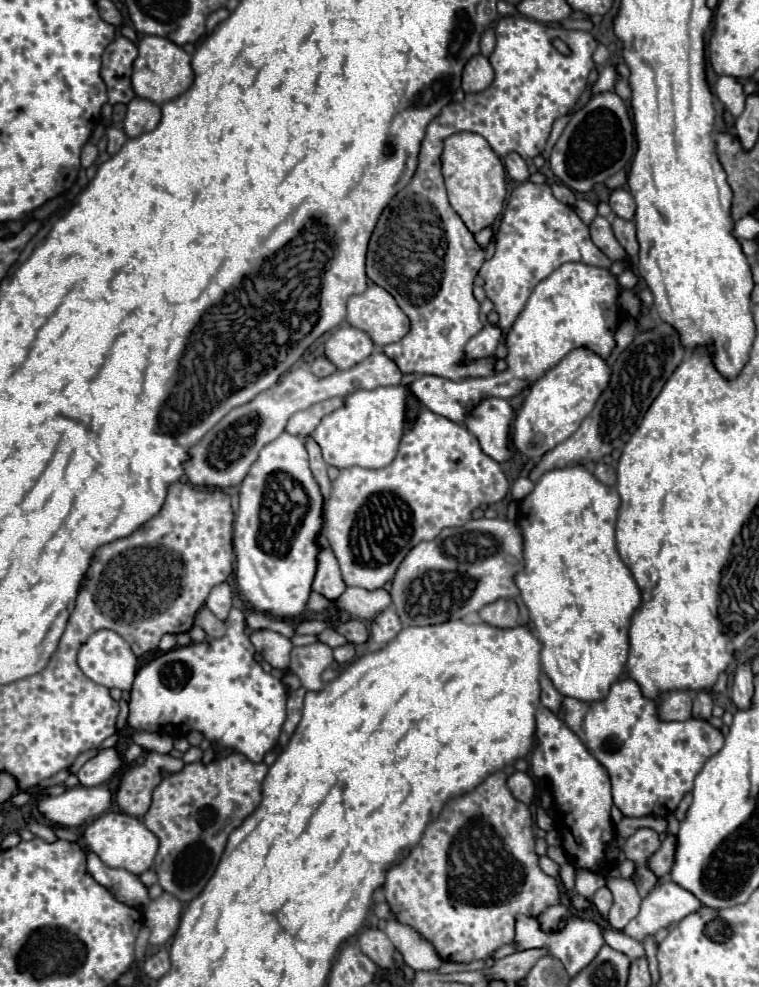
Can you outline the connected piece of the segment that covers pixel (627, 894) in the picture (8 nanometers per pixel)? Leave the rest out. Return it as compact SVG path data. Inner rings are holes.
M609 878L607 888L613 894L613 906L609 910L607 920L615 930L621 930L621 928L625 928L625 924L629 924L629 920L633 920L633 916L637 916L641 896L639 896L633 880Z

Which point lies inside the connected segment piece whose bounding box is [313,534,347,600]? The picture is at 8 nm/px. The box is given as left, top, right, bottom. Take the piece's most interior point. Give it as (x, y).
(328, 582)

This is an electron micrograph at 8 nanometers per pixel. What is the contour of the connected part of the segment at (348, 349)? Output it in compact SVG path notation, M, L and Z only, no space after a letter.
M353 326L337 328L325 342L325 356L339 368L347 370L373 352L373 340Z

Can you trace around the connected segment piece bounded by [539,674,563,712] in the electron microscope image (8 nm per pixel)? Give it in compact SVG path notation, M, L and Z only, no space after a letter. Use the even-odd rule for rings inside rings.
M541 674L541 704L547 706L549 710L557 712L561 708L561 694L553 688L553 682L547 678L547 674Z

